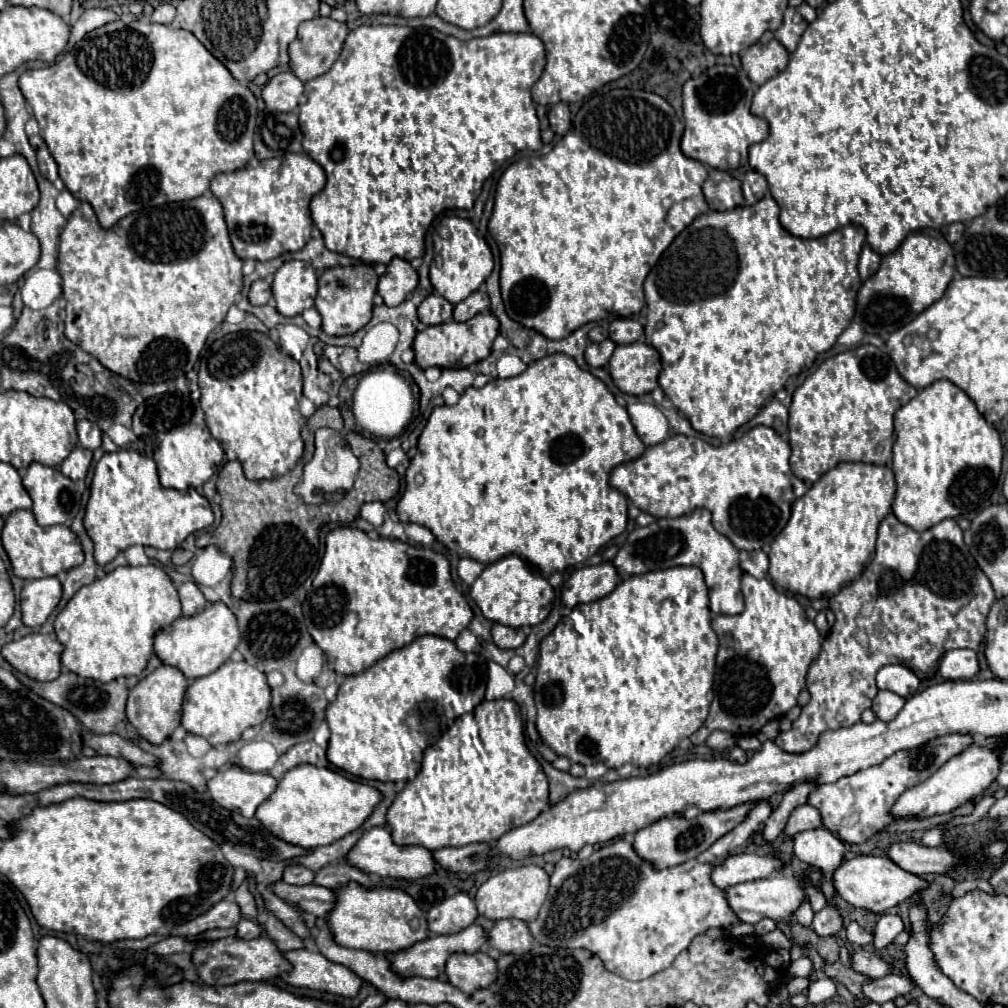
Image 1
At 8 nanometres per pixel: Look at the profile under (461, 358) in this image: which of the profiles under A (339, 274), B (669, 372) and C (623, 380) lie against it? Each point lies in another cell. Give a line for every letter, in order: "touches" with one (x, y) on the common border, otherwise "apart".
A: apart
B: apart
C: apart

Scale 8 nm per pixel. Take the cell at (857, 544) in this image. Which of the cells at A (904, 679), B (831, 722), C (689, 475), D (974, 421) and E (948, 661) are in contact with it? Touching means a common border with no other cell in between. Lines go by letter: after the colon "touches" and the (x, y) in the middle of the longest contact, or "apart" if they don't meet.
A: apart
B: touches (868, 563)
C: touches (788, 517)
D: touches (895, 486)
E: apart

